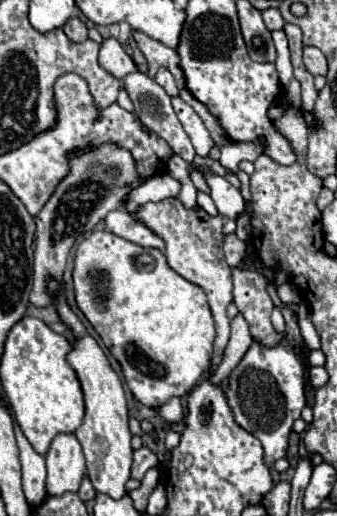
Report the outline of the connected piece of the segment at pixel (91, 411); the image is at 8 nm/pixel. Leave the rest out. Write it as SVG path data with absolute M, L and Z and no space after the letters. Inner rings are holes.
M49 282L51 292L57 296L57 310L63 322L67 322L77 336L75 348L69 352L69 364L79 376L83 396L85 396L85 420L77 428L75 436L83 446L83 454L87 458L87 478L93 482L95 490L107 494L115 500L127 494L125 484L131 478L131 464L133 464L133 448L131 448L131 432L127 426L127 402L125 392L121 386L119 376L111 370L107 356L97 346L97 342L85 332L85 326L79 318L69 310L61 286L57 282Z

